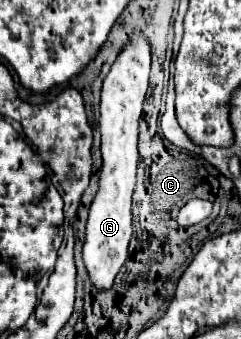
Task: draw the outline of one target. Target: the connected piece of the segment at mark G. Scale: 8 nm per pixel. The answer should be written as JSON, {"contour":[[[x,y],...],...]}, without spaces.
{"contour":[[[134,35],[122,47],[110,73],[104,79],[100,101],[100,133],[102,133],[102,173],[100,191],[90,205],[90,217],[86,225],[84,263],[90,281],[96,289],[110,289],[116,273],[128,257],[128,243],[132,237],[132,213],[130,197],[136,185],[138,165],[138,119],[142,115],[142,101],[148,89],[150,73],[150,41],[146,35]]]}

